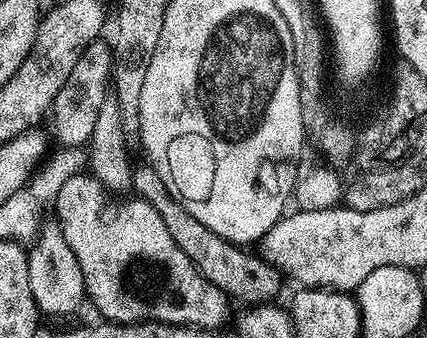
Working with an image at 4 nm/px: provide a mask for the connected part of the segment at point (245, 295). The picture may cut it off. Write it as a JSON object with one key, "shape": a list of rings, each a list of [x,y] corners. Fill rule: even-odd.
{"shape":[[[143,161],[143,164],[136,166],[131,172],[130,190],[138,198],[144,199],[153,209],[157,209],[157,214],[161,221],[165,221],[165,229],[169,229],[169,237],[177,241],[177,249],[193,261],[193,265],[208,279],[217,289],[221,289],[232,299],[240,299],[243,305],[267,305],[279,289],[279,278],[281,272],[263,258],[262,254],[250,255],[250,250],[242,246],[230,243],[228,239],[222,239],[213,229],[201,225],[189,209],[179,202],[173,194],[167,182],[163,180],[162,174],[151,166],[150,162]]]}

